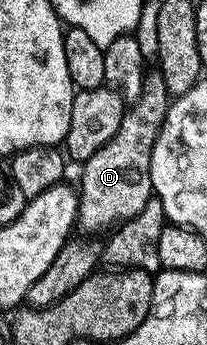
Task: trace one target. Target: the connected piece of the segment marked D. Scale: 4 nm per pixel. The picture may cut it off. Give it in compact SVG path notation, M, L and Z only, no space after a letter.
M148 70L144 73L142 90L136 100L122 118L122 126L88 160L83 161L78 183L78 199L80 210L78 224L82 229L106 228L119 225L129 220L148 200L153 199L152 183L150 182L150 158L154 150L154 142L158 142L158 134L162 130L162 122L166 122L166 114L170 97L166 90L166 78L162 78L159 70Z

